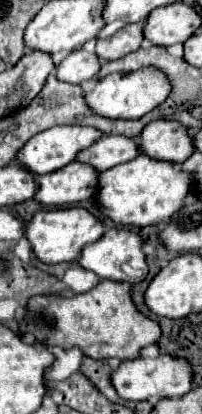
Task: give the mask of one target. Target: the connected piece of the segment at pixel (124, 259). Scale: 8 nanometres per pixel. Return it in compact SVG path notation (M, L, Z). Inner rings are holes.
M112 228L98 242L86 246L82 250L82 256L78 262L82 268L98 274L100 278L138 284L148 276L148 262L146 262L146 254L142 250L142 244L144 244L144 240L140 234L126 230L126 228Z

